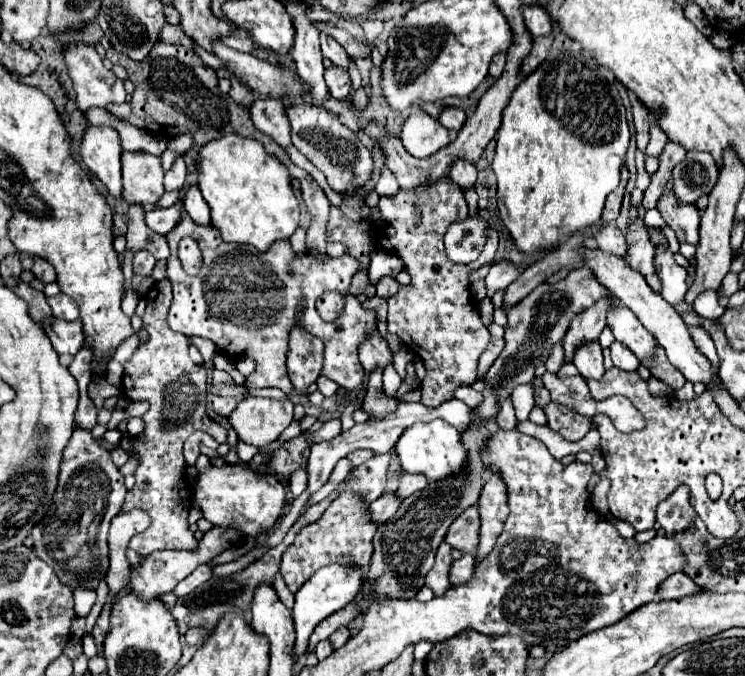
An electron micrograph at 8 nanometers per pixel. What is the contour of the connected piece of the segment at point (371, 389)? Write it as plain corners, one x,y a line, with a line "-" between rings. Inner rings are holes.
375,370
369,374
369,382
367,382
367,392
365,392
365,400
361,404
361,410
369,414
369,420
383,420
385,416
389,416
391,412
395,412
397,408
397,398
389,396
383,390
383,382
381,382
381,370

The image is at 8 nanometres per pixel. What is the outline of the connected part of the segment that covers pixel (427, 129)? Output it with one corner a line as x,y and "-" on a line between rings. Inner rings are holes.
411,108
411,114
403,124
401,142
415,158
427,158
437,150
445,148
451,142
451,136
447,128
427,116
423,110

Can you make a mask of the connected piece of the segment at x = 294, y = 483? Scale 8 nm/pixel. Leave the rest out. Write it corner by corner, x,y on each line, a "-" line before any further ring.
301,468
299,472
293,472
289,478
289,490
293,494
293,498
297,498
305,488
305,468

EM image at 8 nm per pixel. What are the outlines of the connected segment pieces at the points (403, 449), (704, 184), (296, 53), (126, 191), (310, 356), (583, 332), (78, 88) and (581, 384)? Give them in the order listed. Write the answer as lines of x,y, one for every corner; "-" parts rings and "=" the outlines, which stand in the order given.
433,420
433,422
415,422
411,428
407,428
399,442
395,444
395,454
401,462
401,468
405,472
421,472
427,476
427,480
443,480
445,476
461,472
463,464
467,462
465,448
461,448
461,434
457,428
447,424
445,420
=
687,152
685,160
673,168
673,194
679,204
695,204
701,196
709,194
715,186
719,170
715,168
715,160
707,152
=
299,16
295,22
295,46
291,56
297,64
299,78
309,86
311,100
329,98
325,80
323,80
323,56
319,50
319,32
311,26
305,16
=
127,152
121,154
123,164
123,198
129,204
151,206
165,194
163,188
163,168
161,160
147,152
=
295,328
289,336
287,370
297,392
307,394
307,386
313,384
323,366
323,342
301,328
=
607,302
595,304
595,308
589,308
583,312
583,316
575,316
571,320
571,328
567,330
567,336
563,338
563,350
565,350
565,364
571,364
575,350
587,342
595,342
601,334
601,330
607,326
=
85,44
69,46
67,52
65,52
65,62
67,62
67,68
69,68
69,76
73,80
73,88
75,88
75,94
77,94
79,110
83,114
87,114
89,108
103,108
103,110
107,110
111,104
123,104
125,102
127,92
123,88
123,80
117,78
111,70
107,70
103,66
103,60
99,58
95,48
85,46
=
546,371
543,374
543,384
551,392
553,402
563,404
573,412
579,412
583,416
595,416
597,412
601,412
599,402
591,400
589,386
587,386
587,380
583,380
583,376
557,378
555,374

